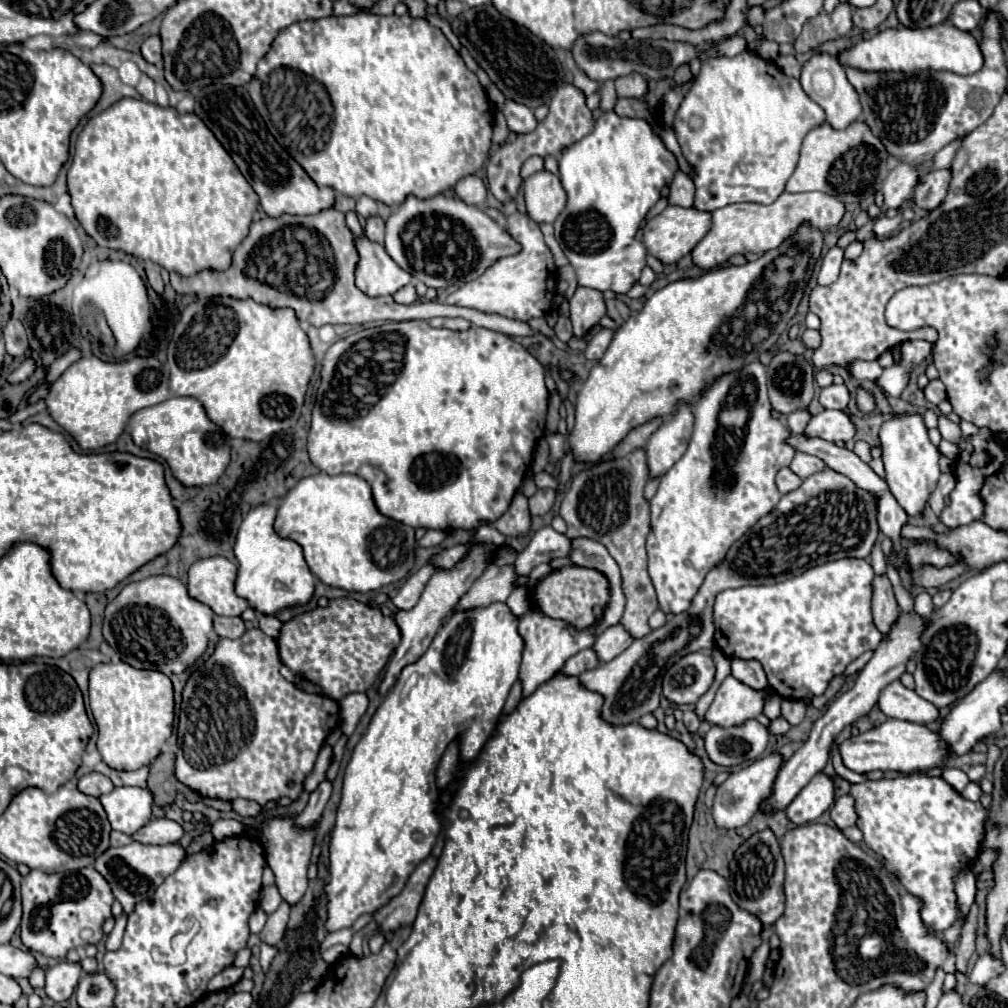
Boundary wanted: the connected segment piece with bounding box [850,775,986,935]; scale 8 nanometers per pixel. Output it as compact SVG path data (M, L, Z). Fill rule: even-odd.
M924 775L898 777L888 781L864 781L852 785L850 795L856 799L858 827L864 833L866 845L884 857L884 867L892 871L910 893L924 899L922 921L932 933L942 935L942 931L946 931L954 923L958 913L954 895L954 875L958 873L958 869L970 867L980 851L986 809L980 803L966 801L942 777Z

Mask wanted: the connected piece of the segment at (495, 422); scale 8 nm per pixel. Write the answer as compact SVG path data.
M402 321L402 323L384 323L380 327L370 327L348 335L336 341L324 355L322 361L322 383L316 391L316 403L312 409L312 425L308 433L308 455L310 461L328 475L352 473L368 481L372 487L372 497L376 509L398 523L410 525L414 529L464 529L476 531L484 523L494 523L500 519L522 485L524 475L532 463L532 451L538 439L546 431L546 409L548 409L548 389L544 385L544 367L534 355L530 355L520 343L510 337L482 329L470 327L468 331L452 331L452 329L434 329L428 321Z

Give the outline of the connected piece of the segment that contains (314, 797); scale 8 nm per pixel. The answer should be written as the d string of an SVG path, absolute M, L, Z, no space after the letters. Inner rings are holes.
M326 777L326 779L310 793L310 801L308 801L306 809L302 811L302 815L298 815L298 821L296 821L296 823L302 825L302 827L314 825L314 823L320 819L320 815L322 815L326 803L328 803L328 799L330 799L330 793L332 793L332 783L330 783L328 777Z

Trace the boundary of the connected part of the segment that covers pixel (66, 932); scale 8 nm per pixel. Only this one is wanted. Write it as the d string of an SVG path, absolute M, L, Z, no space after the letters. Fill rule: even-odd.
M84 867L76 873L42 873L30 871L22 879L22 905L24 917L20 923L22 943L38 953L48 957L64 959L66 953L74 947L88 943L98 943L102 933L102 923L110 917L110 905L114 901L108 881L94 869ZM88 929L92 933L80 933Z

